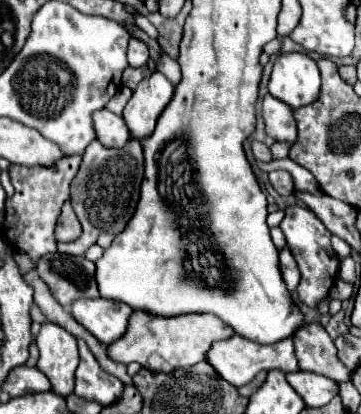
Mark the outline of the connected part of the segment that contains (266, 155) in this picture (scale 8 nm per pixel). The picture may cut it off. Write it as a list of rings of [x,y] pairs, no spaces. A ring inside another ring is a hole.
[[[253,142],[251,148],[253,148],[253,154],[255,154],[255,158],[257,158],[259,162],[271,162],[271,160],[273,160],[267,144],[263,144],[263,142]]]

